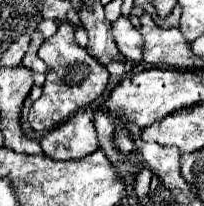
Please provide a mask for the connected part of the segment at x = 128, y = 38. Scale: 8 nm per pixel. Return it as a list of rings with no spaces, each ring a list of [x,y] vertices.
[[[126,16],[112,22],[114,42],[126,60],[142,60],[142,36]]]

